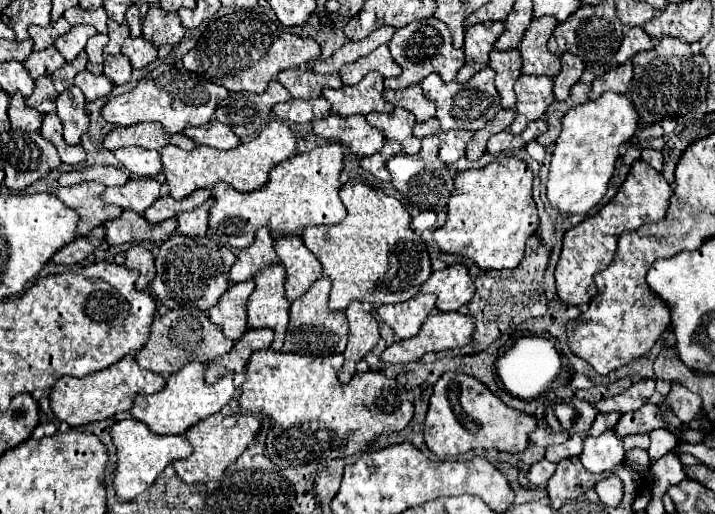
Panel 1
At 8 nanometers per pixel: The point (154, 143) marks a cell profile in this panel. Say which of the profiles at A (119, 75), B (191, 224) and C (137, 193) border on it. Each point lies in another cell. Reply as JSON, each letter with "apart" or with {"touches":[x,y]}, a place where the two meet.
{"A":"apart","B":"apart","C":"apart"}

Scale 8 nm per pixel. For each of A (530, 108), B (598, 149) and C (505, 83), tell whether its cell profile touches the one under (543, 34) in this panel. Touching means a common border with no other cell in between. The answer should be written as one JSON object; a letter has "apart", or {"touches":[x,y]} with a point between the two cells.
{"A":{"touches":[537,75]},"B":"apart","C":{"touches":[521,60]}}

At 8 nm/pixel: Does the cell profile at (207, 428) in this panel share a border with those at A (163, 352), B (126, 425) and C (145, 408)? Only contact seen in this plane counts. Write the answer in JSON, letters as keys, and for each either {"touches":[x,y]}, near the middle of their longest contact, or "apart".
{"A":"apart","B":{"touches":[189,454]},"C":{"touches":[201,419]}}

